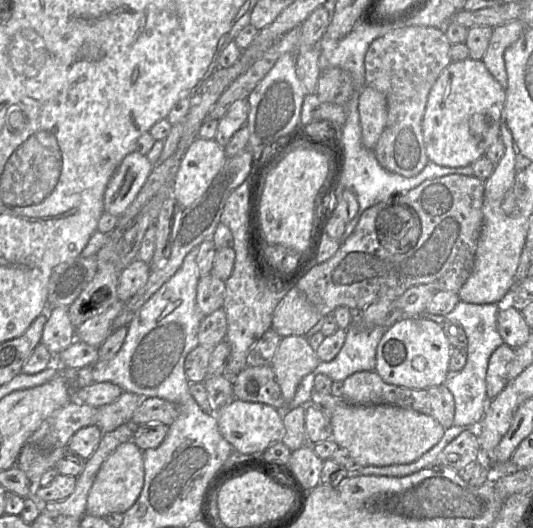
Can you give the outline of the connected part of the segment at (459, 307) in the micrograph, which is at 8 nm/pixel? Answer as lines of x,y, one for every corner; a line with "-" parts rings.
459,301
455,308
445,316
446,319
458,321
467,337
467,362
464,368
443,383
452,393
455,401
453,424
456,426
473,425
475,429
482,420
488,404
486,394
486,374
492,353
503,344
498,332
498,303
472,304

